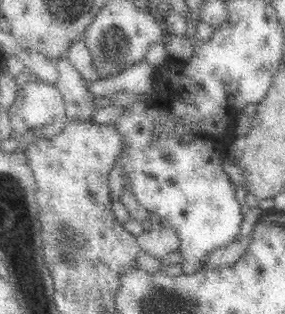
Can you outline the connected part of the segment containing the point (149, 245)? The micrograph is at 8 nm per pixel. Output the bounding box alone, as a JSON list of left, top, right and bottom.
[137,222,179,262]

